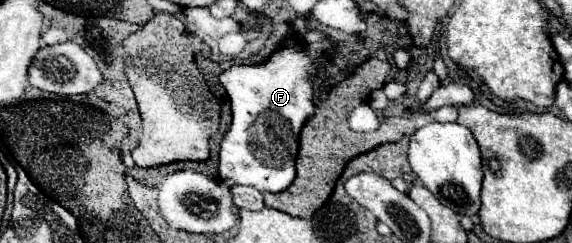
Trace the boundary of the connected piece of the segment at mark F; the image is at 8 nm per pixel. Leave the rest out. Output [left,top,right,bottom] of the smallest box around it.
[218,18,324,192]

